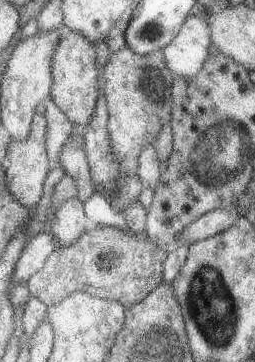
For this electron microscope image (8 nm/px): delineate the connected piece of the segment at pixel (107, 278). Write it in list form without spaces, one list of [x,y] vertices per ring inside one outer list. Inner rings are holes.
[[[90,225],[76,243],[68,247],[58,247],[42,265],[42,269],[26,281],[30,299],[36,297],[46,307],[60,303],[70,293],[88,293],[100,299],[118,301],[124,309],[136,305],[144,299],[162,279],[162,263],[168,255],[164,245],[158,245],[144,237],[134,237],[130,231],[108,227],[108,225]]]

